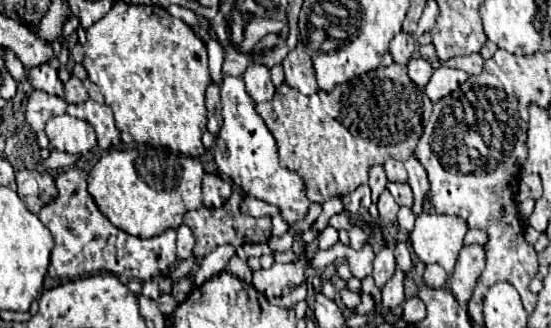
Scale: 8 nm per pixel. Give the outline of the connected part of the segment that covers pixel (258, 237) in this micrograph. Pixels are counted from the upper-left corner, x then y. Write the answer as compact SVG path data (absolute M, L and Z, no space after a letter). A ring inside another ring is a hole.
M233 192L230 198L223 204L221 209L207 209L207 207L201 207L197 211L187 211L185 213L185 219L183 223L191 227L195 239L197 239L197 245L193 249L193 255L197 259L205 257L207 253L211 253L211 249L215 249L217 245L209 245L209 243L217 243L213 239L219 239L219 243L233 243L233 245L245 245L245 243L267 243L271 239L271 223L269 223L269 217L261 217L261 219L255 219L247 213L241 211L240 205L242 203L243 196L241 194ZM209 231L213 233L219 233L217 235L209 235Z

